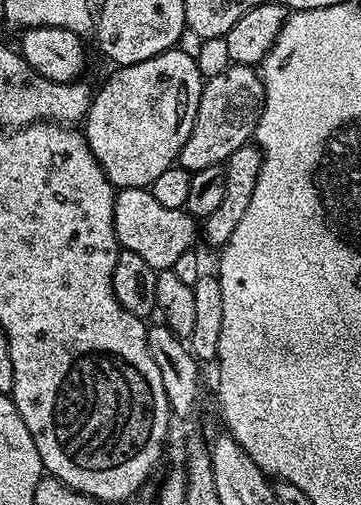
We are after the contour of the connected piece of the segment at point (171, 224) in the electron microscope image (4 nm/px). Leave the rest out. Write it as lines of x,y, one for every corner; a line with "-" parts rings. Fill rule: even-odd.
120,188
116,191
113,226
120,249
145,258
145,262
157,270
174,269
177,258
196,247
195,240
197,244
201,232
196,217
181,208
161,206
146,188

